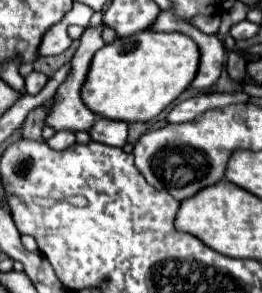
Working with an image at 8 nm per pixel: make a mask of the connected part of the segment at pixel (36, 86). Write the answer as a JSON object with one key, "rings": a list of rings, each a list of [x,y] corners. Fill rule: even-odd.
{"rings":[[[30,72],[24,80],[26,80],[26,92],[32,94],[32,96],[36,96],[44,88],[44,84],[46,84],[48,78],[44,74],[40,74],[40,72]]]}

